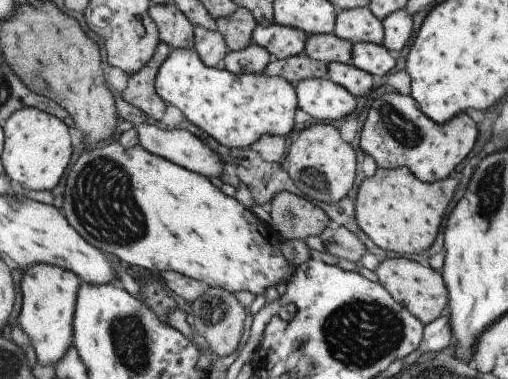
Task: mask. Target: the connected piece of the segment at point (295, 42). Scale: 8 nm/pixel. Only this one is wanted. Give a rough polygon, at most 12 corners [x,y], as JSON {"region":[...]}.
{"region":[[275,22],[253,29],[252,42],[281,60],[304,52],[307,34]]}

